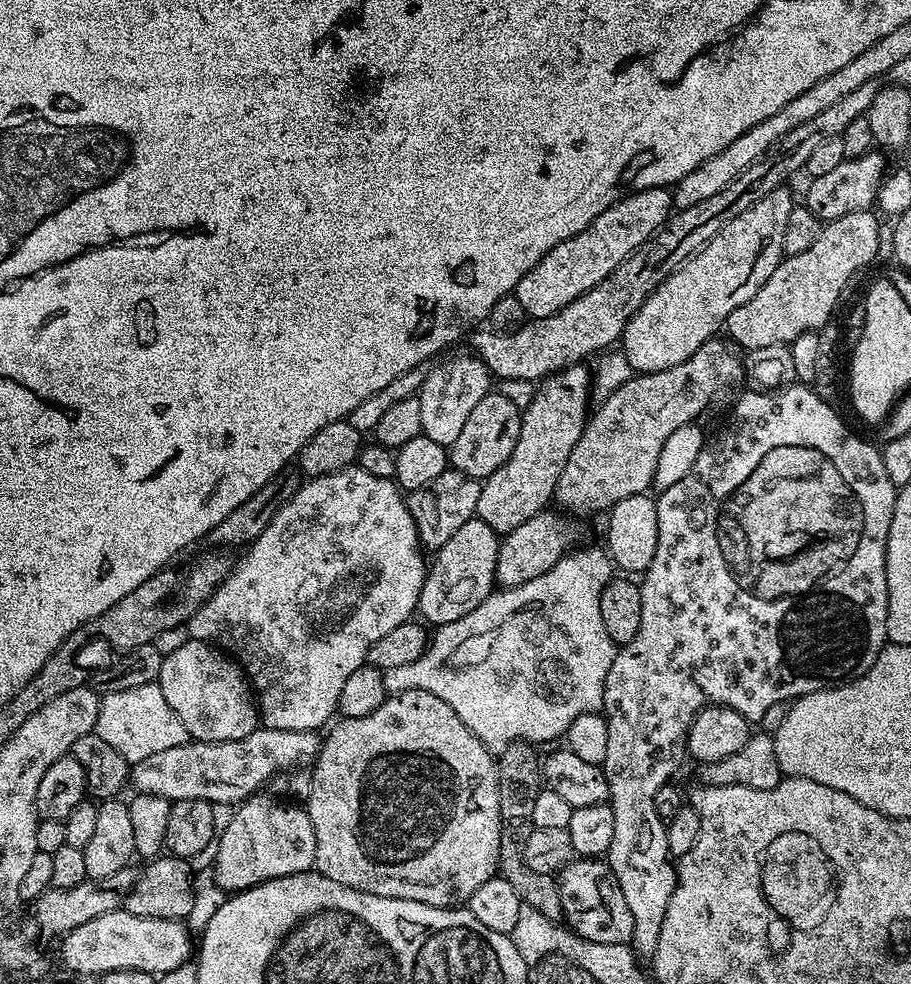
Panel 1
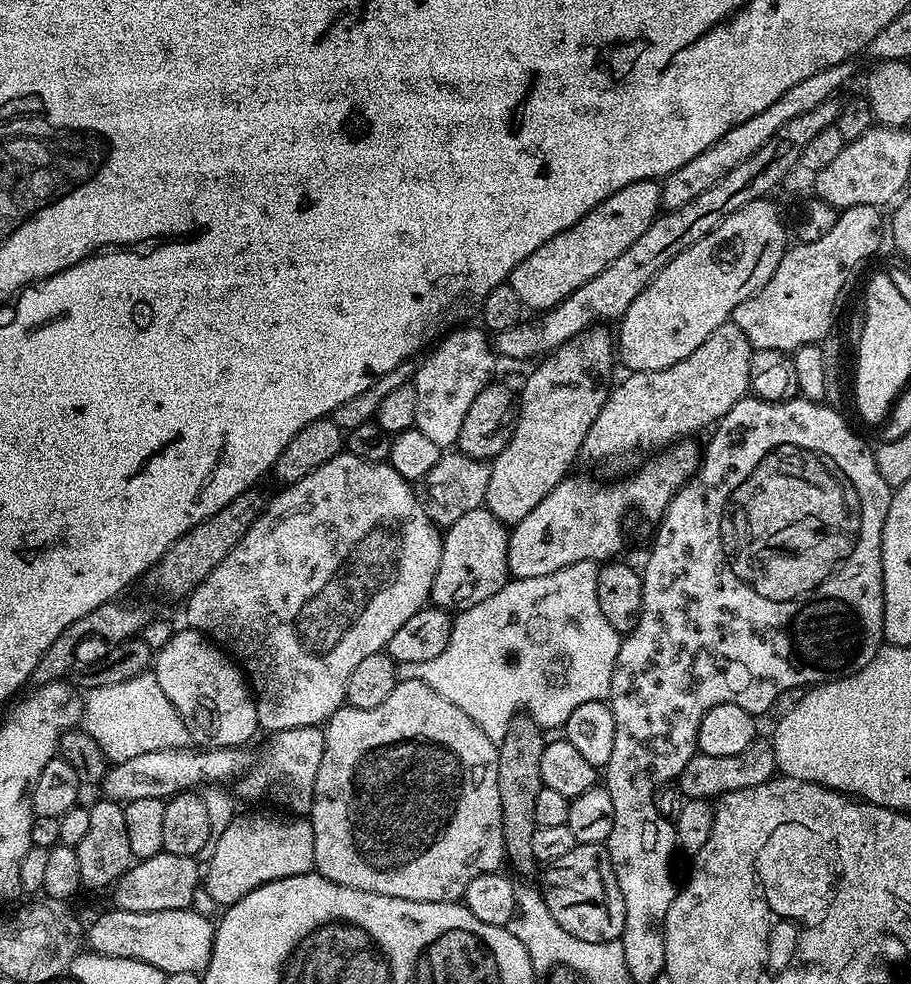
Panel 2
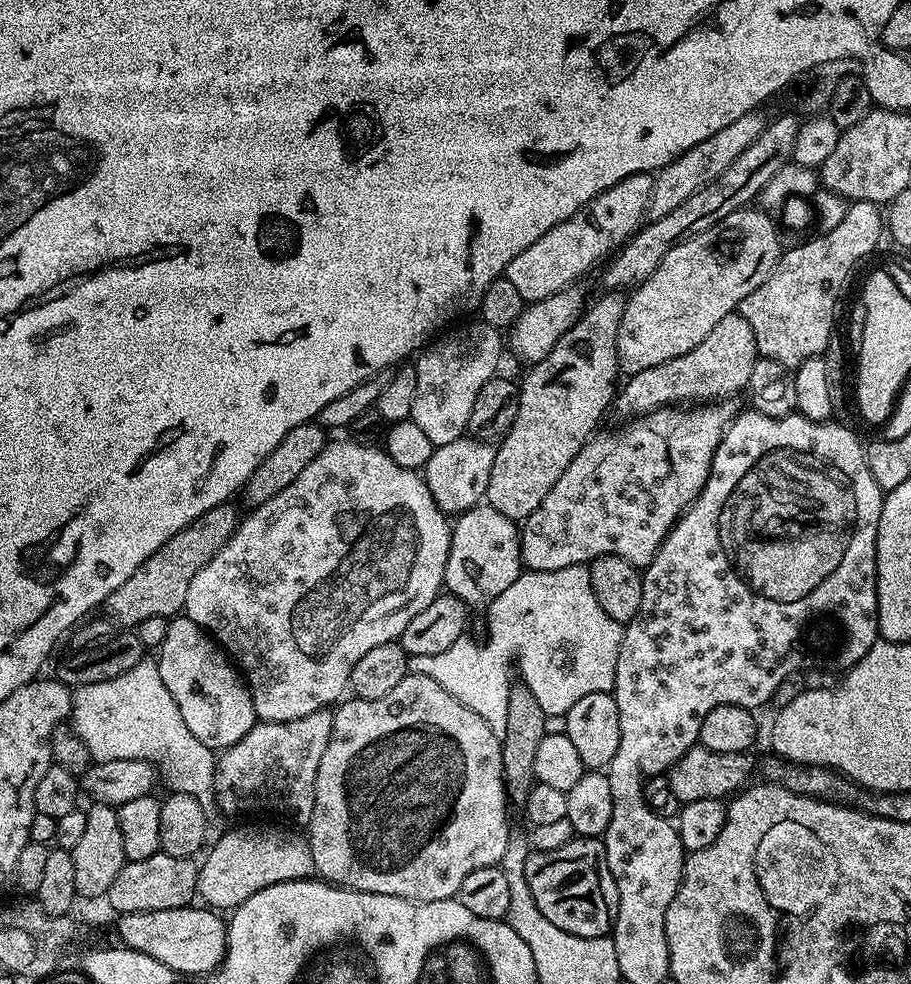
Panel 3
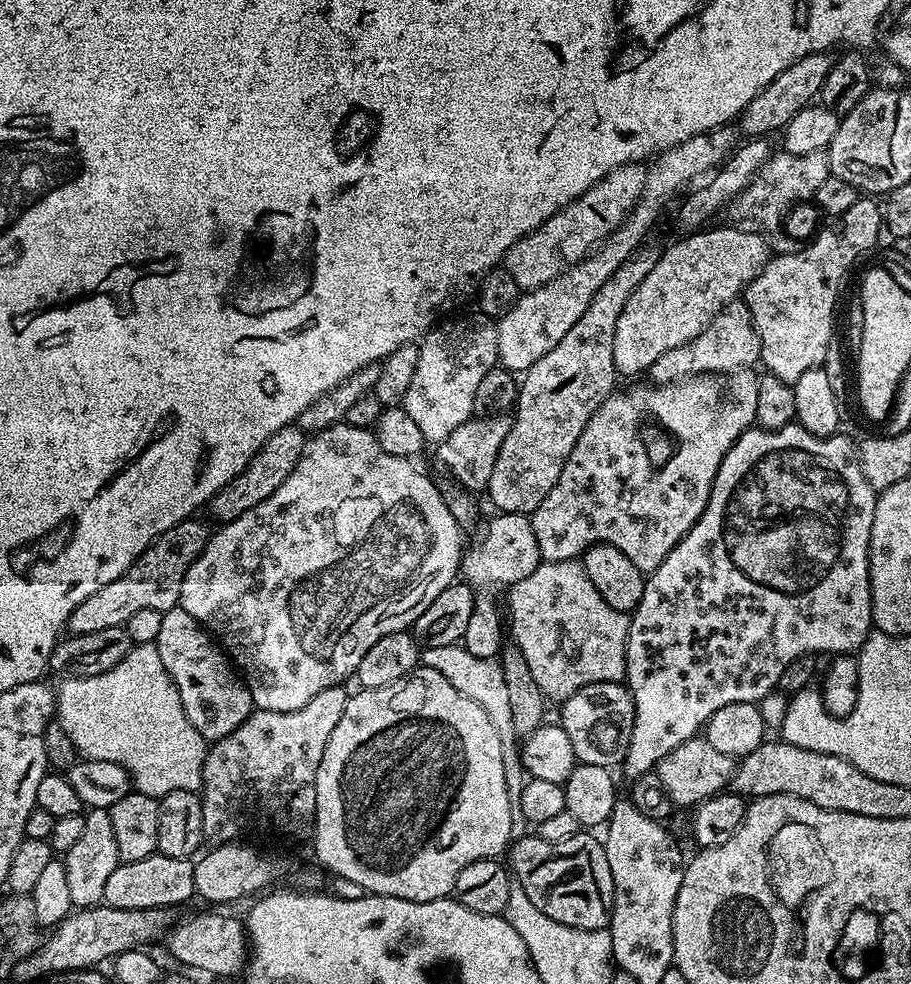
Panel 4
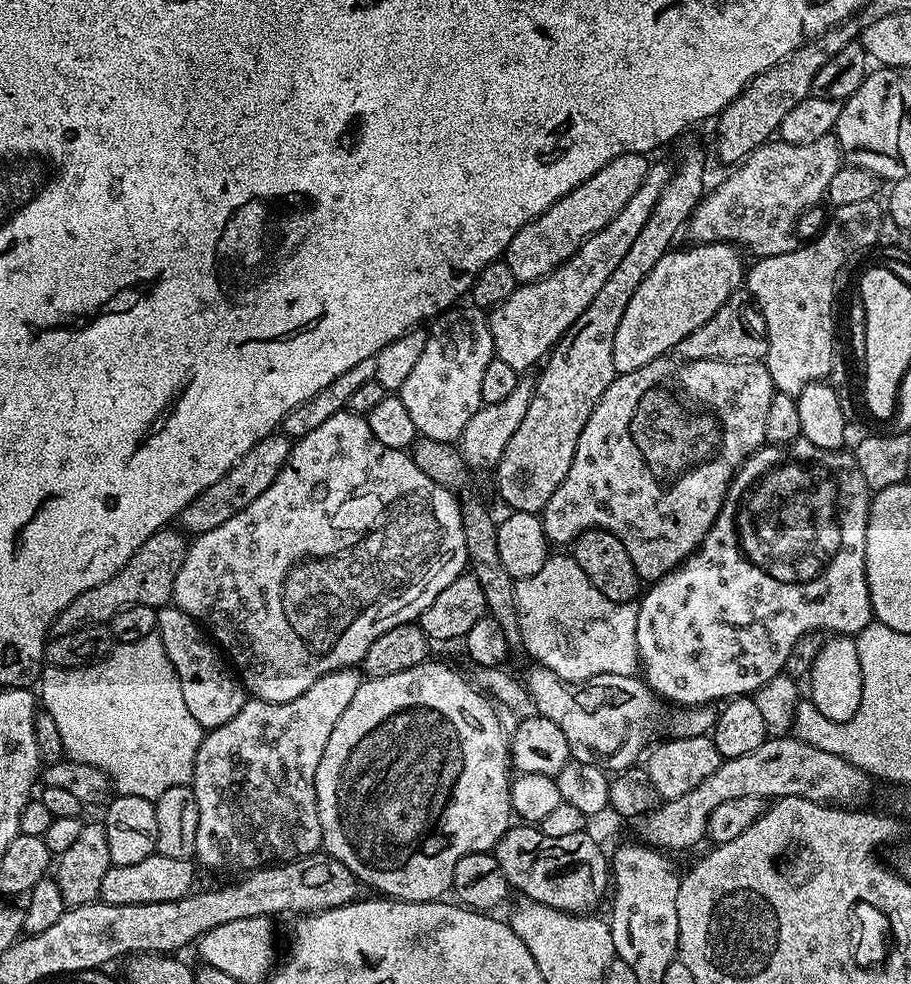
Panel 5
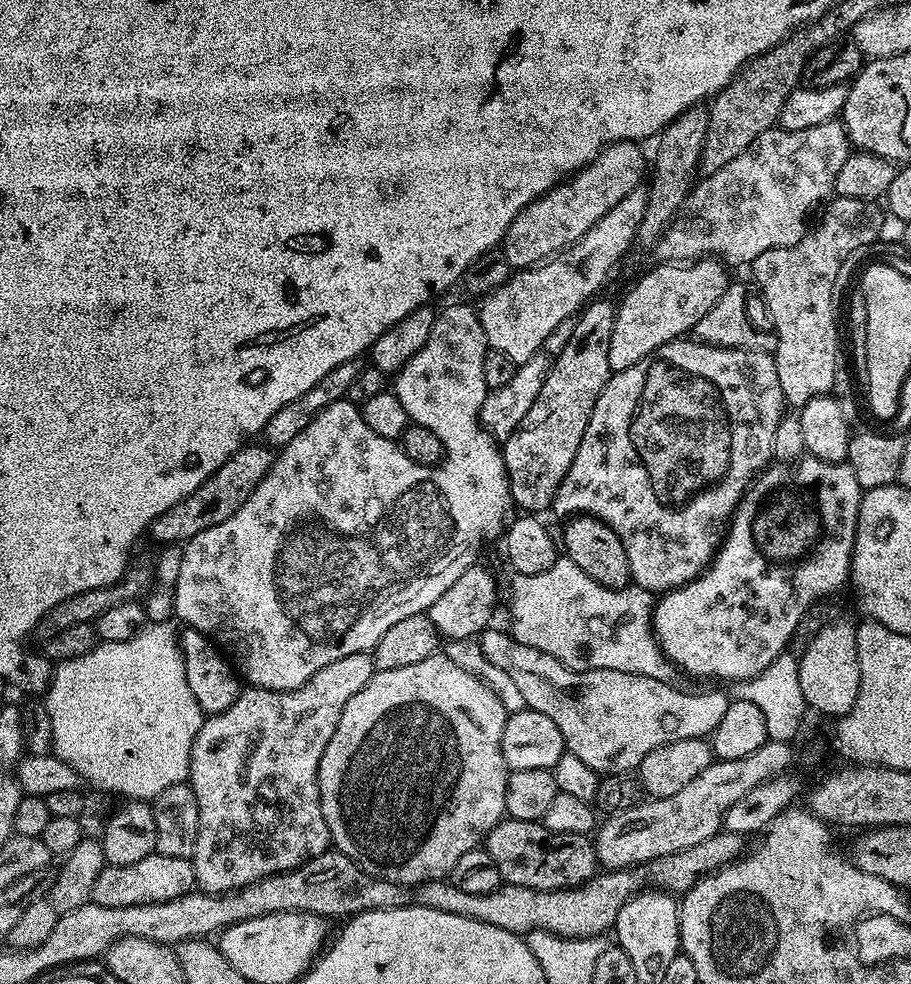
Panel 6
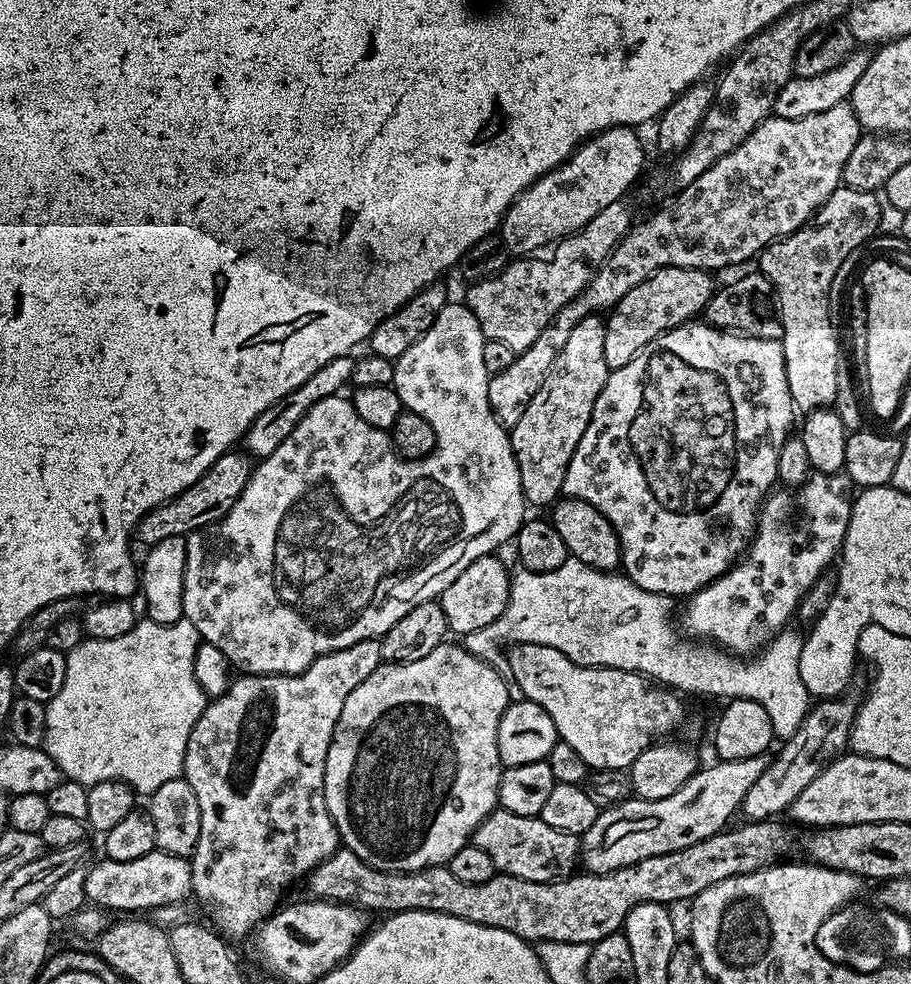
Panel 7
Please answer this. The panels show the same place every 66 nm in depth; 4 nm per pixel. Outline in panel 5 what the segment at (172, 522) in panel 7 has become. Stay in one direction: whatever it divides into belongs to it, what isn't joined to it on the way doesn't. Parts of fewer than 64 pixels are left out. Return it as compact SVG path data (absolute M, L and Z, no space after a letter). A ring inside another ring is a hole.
M273 434L259 440L229 472L214 482L214 486L202 490L194 502L185 506L178 517L179 527L185 533L198 537L203 532L222 526L222 522L234 518L234 514L246 510L246 506L250 506L250 502L259 498L270 487L270 482L278 478L282 466L286 466L288 456L292 453L292 445L293 441L283 434Z

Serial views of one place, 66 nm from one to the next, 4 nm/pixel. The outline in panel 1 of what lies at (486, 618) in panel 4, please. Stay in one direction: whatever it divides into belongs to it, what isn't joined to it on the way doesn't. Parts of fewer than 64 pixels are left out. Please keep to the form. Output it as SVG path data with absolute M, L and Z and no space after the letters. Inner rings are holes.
M473 518L466 521L447 540L446 546L435 549L433 556L436 557L433 560L431 557L430 567L427 569L424 577L424 585L422 586L422 594L420 595L420 603L418 605L419 615L424 615L425 618L423 617L423 619L429 625L439 626L454 622L458 618L470 614L470 610L474 610L474 606L478 606L486 597L492 595L497 587L496 567L498 566L500 542L501 537L490 526L486 526L486 522L482 522L479 518Z

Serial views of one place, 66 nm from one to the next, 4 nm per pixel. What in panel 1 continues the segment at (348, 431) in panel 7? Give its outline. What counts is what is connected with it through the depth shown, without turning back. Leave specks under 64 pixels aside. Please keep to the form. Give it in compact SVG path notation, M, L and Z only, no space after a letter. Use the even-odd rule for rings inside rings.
M475 355L456 356L445 364L428 368L428 377L422 382L420 405L422 406L422 436L423 439L433 440L441 446L450 446L454 438L458 438L466 418L474 411L474 406L482 402L482 398L490 390L490 373L488 367ZM359 466L343 468L325 476L313 476L305 479L298 491L276 511L266 530L258 534L253 544L247 545L244 554L237 564L235 561L228 576L217 586L215 594L188 619L188 635L193 640L207 640L213 646L219 646L243 668L251 683L263 727L287 732L310 732L320 730L320 727L323 729L333 719L331 716L337 715L346 678L350 678L354 670L365 667L370 646L374 646L378 638L390 634L394 626L409 623L420 603L426 575L426 552L420 542L420 532L416 529L416 523L408 509L408 501L402 495L395 479L376 477Z

